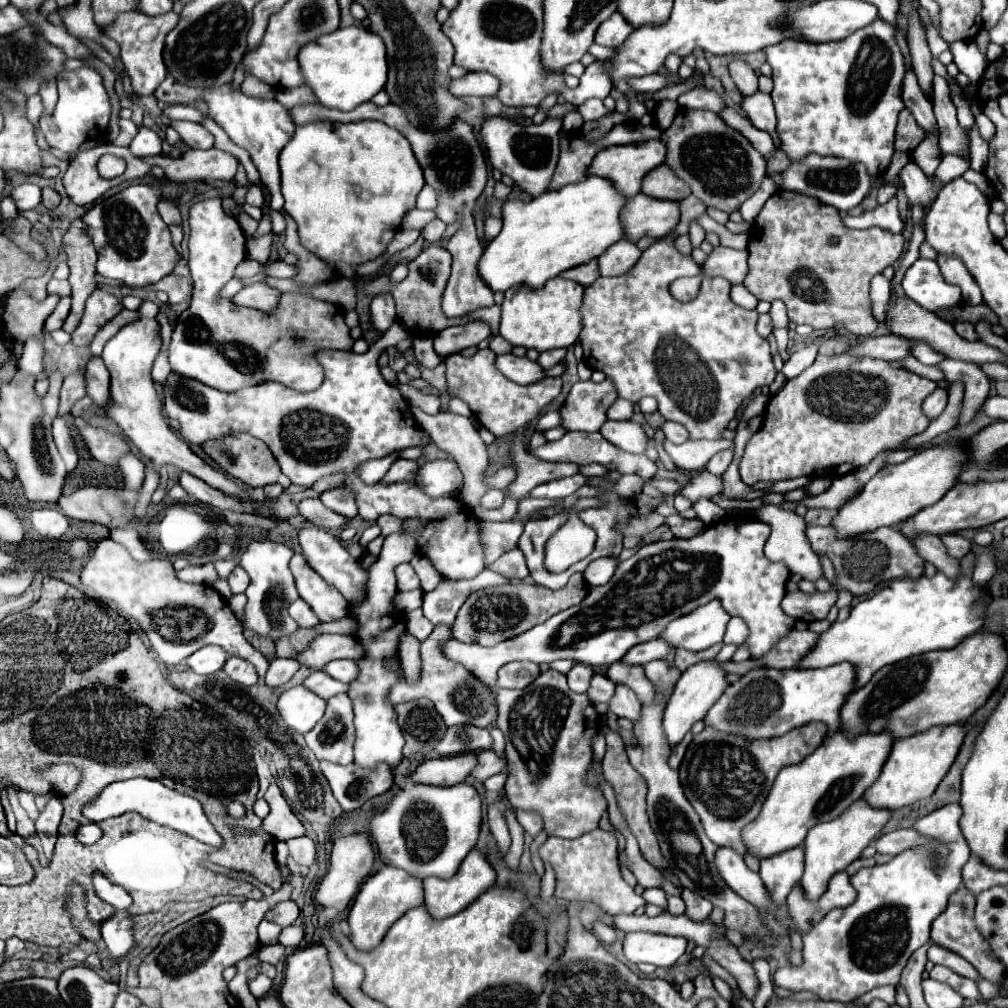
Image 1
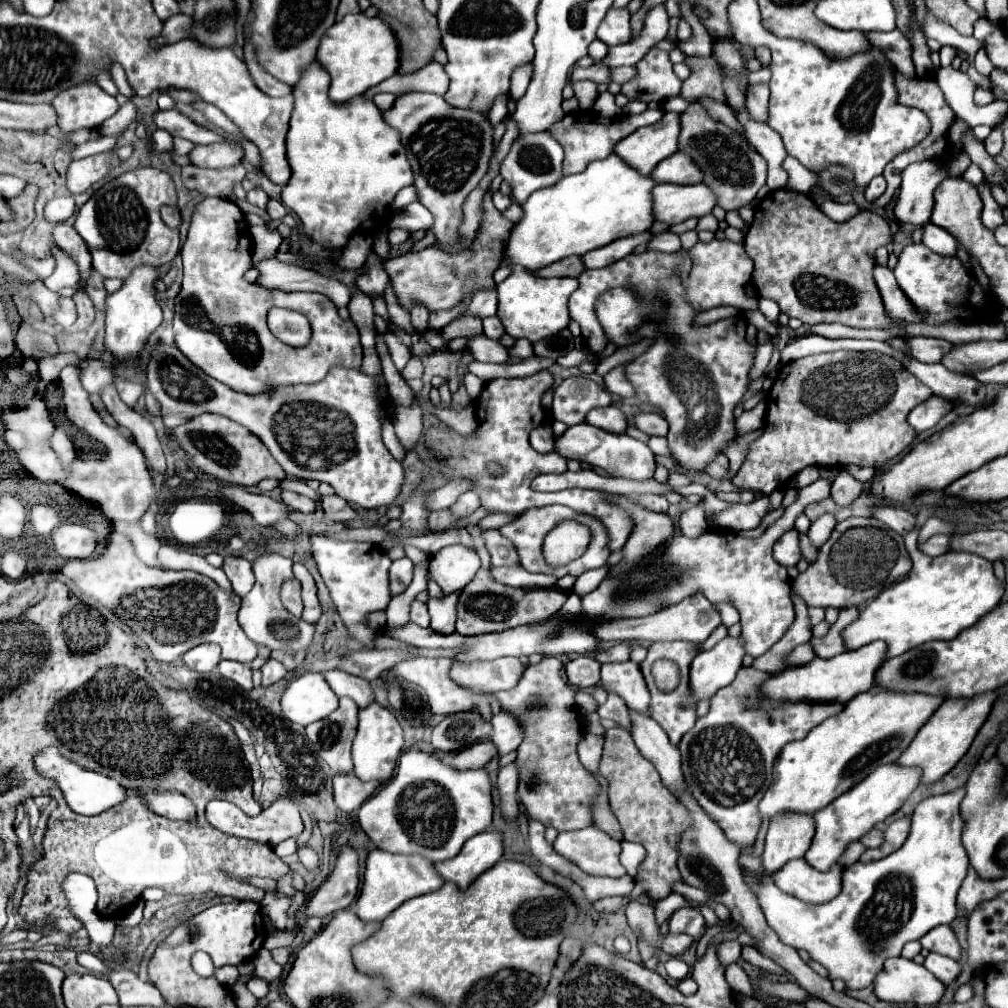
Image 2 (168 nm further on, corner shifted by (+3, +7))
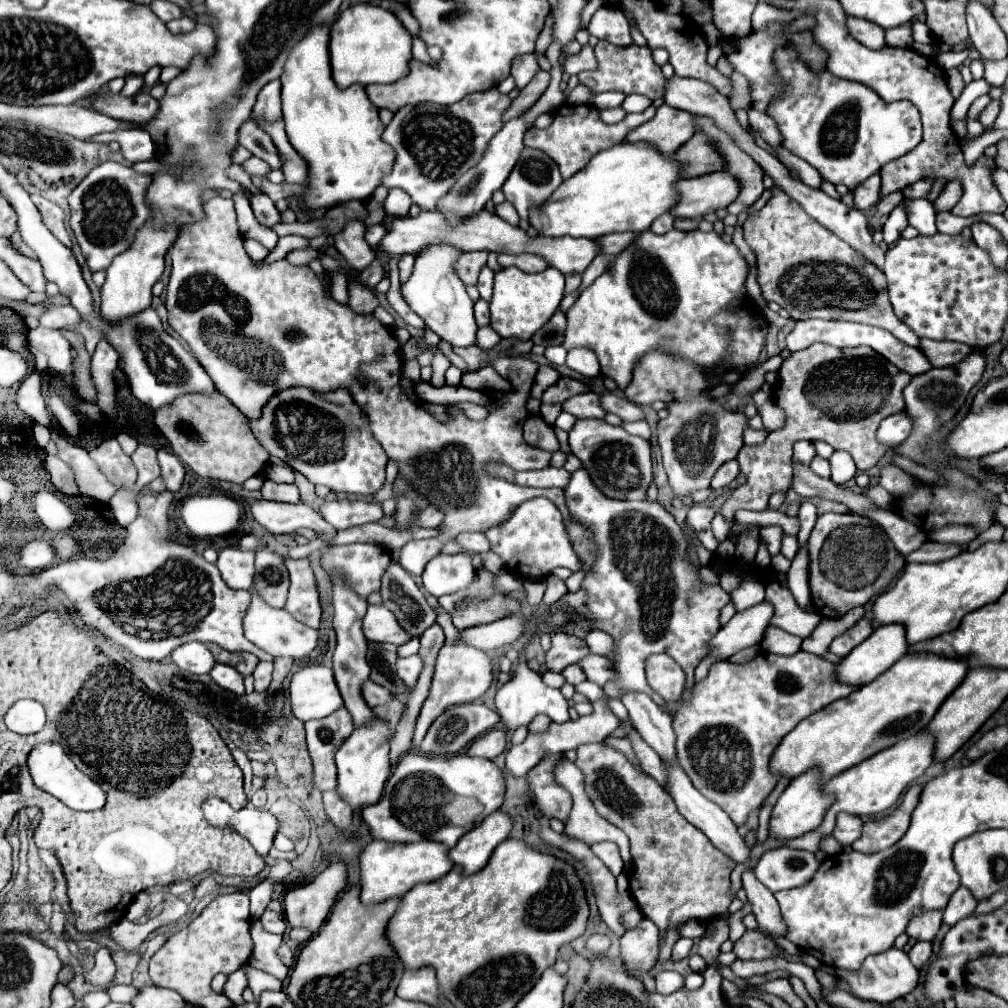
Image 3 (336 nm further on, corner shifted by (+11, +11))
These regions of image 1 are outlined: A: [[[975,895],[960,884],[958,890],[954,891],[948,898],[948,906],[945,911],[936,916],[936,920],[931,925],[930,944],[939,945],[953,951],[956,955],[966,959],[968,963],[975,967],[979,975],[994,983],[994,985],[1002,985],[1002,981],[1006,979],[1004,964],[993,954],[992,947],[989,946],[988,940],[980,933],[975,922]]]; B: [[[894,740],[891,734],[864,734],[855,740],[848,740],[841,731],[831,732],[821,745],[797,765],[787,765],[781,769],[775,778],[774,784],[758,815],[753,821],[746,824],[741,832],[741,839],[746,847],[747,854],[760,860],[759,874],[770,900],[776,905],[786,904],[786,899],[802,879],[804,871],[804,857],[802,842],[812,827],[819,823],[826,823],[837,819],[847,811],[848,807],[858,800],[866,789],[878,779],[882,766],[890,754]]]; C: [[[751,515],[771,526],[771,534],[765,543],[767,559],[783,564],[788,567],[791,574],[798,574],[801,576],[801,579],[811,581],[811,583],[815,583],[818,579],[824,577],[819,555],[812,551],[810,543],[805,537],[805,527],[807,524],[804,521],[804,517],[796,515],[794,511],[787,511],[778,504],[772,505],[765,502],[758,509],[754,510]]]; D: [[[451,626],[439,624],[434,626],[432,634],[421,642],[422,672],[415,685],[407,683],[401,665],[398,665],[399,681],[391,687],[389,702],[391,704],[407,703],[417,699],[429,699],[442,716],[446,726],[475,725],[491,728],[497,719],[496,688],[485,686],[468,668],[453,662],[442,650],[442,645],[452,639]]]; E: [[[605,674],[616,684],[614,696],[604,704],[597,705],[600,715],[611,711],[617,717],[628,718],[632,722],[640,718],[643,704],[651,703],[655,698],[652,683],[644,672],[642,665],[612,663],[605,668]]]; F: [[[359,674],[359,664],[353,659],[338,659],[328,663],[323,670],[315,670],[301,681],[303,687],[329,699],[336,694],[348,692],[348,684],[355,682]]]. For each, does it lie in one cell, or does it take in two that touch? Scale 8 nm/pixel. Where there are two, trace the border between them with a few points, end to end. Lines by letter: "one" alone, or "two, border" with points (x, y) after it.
A: one
B: two, border (800, 846), (794, 846), (782, 853), (760, 860)
C: one
D: one
E: two, border (616, 684), (626, 685), (643, 703)
F: two, border (322, 670), (335, 678), (347, 684)

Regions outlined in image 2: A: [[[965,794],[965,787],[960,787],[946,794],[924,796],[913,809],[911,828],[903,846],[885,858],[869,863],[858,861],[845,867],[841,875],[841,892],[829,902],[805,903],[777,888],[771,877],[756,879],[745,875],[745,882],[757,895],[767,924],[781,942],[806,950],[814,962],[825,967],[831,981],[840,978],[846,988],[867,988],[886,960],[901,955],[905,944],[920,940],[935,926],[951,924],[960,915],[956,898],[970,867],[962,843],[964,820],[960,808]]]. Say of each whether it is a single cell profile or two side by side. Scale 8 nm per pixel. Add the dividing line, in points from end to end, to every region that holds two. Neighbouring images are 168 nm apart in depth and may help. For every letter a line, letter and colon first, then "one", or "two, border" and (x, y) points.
A: one

